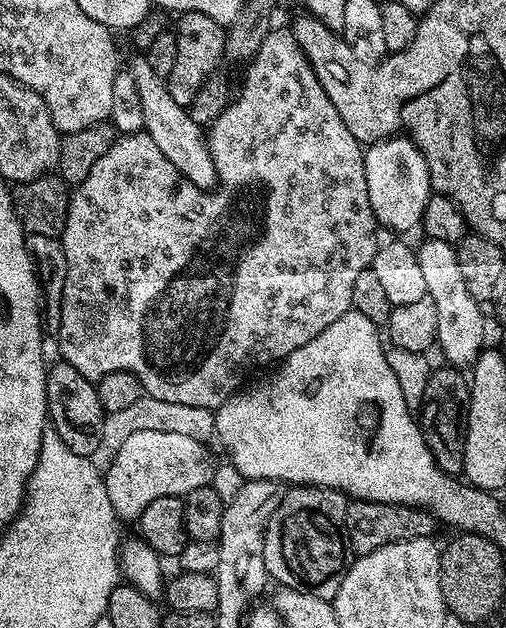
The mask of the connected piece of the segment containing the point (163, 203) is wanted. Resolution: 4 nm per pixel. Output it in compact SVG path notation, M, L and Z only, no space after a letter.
M270 29L269 35L263 40L263 44L259 48L259 52L244 67L243 73L245 73L245 79L242 80L241 86L245 91L238 98L236 95L230 101L229 105L223 108L223 112L220 116L213 119L207 130L207 141L209 151L211 152L211 160L215 162L215 172L217 173L217 187L212 192L209 190L200 190L195 183L184 178L179 172L179 168L175 168L175 164L171 164L171 160L167 160L167 156L163 156L163 152L159 152L159 147L156 146L155 140L151 140L151 136L144 132L139 134L121 134L118 136L111 144L111 148L107 148L107 152L103 152L103 156L99 156L99 160L95 160L91 172L87 172L87 180L76 183L72 187L69 196L69 207L67 208L67 224L63 228L60 236L61 247L67 256L67 284L63 288L63 308L61 309L59 332L56 335L55 342L57 342L58 352L61 353L58 354L60 361L71 364L71 368L76 368L77 371L83 372L83 376L87 376L89 382L95 384L99 379L107 376L111 372L123 372L126 370L136 376L142 391L148 397L154 398L155 400L167 400L167 404L191 404L191 408L207 408L216 412L232 394L242 389L243 383L246 381L244 378L256 366L265 366L268 362L273 362L272 364L280 363L291 352L295 352L295 348L303 348L303 344L307 344L307 340L315 340L315 336L319 336L319 332L323 332L323 328L327 328L327 324L335 324L335 320L339 320L339 316L343 316L348 312L353 305L352 293L359 272L373 265L373 258L377 255L379 245L379 239L377 239L379 223L377 217L373 215L371 196L367 196L365 150L363 149L362 143L357 142L355 136L351 136L351 132L347 132L347 124L343 124L339 112L335 112L335 104L331 104L327 92L323 92L323 84L319 84L319 80L315 76L315 72L311 68L311 64L303 52L303 48L295 40L292 29Z

